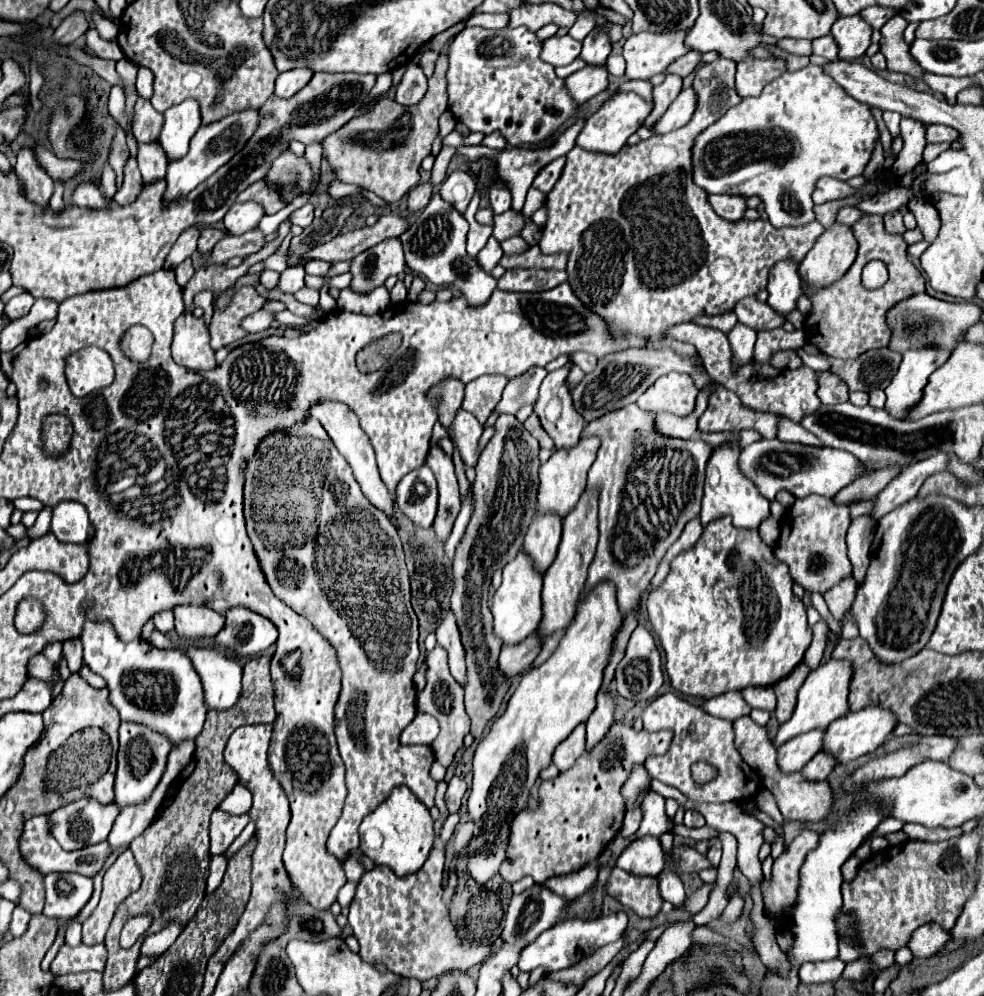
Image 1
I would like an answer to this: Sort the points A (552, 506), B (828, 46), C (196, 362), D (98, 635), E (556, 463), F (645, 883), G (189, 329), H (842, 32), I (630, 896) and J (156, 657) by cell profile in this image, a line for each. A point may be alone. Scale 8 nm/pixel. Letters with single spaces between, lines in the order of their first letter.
A E
B
C G
D J
F I
H

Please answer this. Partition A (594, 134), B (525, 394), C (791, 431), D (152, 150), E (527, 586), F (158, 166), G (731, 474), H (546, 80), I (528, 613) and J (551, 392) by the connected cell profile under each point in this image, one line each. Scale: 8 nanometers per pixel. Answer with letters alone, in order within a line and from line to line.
A
B
C
D F
E I
G
H
J

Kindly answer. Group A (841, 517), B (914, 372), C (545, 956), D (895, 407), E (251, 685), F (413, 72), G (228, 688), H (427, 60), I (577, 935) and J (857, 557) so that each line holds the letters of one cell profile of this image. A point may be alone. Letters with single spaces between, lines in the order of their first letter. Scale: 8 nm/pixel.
A
B D
C I
E
F
G
H
J

